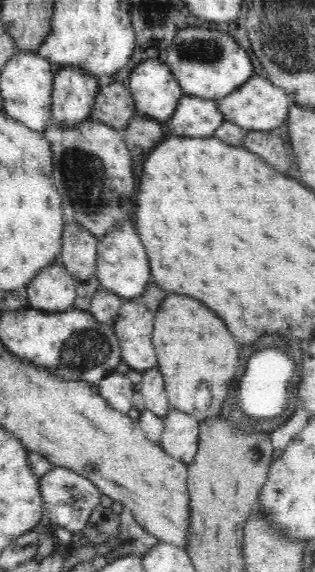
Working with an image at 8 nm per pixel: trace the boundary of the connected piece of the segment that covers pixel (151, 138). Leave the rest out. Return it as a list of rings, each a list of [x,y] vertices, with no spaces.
[[[137,114],[124,128],[123,133],[131,154],[147,154],[165,137],[160,121]]]

